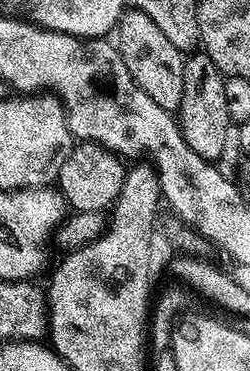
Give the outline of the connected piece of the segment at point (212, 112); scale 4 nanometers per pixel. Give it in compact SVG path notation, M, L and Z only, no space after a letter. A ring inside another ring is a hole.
M206 51L190 53L183 62L182 100L177 111L180 130L186 143L207 161L218 161L231 134L231 122L226 111L224 75Z

